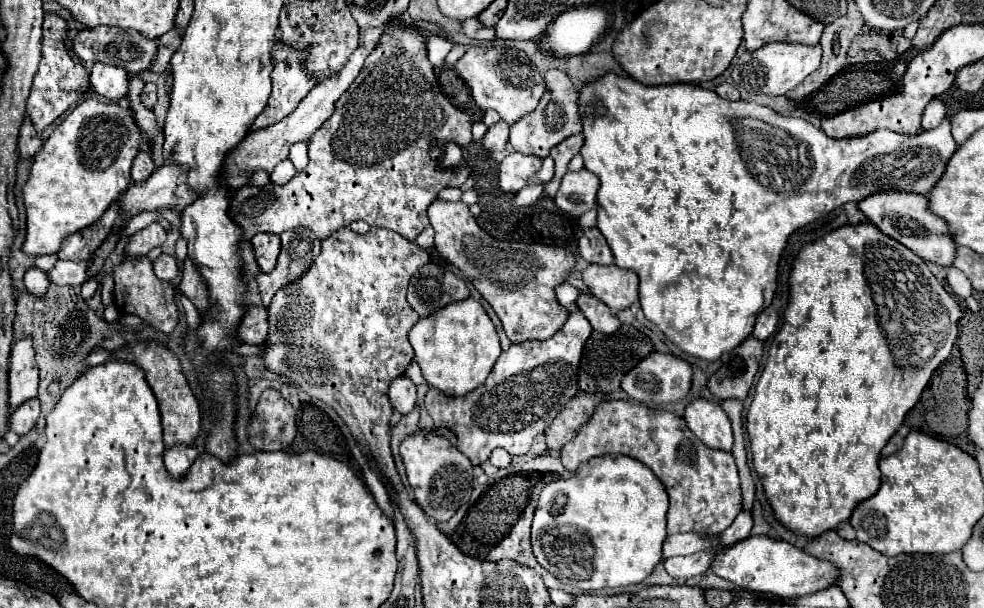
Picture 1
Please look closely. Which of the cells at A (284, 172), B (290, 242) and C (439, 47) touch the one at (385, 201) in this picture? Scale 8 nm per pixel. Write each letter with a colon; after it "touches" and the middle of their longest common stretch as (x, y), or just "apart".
A: touches (283, 184)
B: touches (307, 229)
C: touches (428, 57)

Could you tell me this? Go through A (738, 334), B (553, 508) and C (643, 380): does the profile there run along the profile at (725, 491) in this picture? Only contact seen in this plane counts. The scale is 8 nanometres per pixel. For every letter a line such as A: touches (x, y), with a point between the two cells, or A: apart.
A: apart
B: touches (646, 466)
C: touches (644, 403)

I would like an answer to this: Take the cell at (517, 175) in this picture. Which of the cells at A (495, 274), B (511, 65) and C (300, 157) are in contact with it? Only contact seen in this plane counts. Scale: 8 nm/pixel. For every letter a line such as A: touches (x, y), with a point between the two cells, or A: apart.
A: apart
B: apart
C: apart

